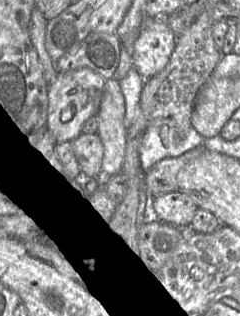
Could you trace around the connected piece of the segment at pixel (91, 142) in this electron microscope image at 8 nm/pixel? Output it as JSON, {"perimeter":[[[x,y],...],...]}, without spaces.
{"perimeter":[[[82,132],[72,141],[79,159],[79,167],[89,177],[95,177],[102,171],[104,146],[97,133]]]}

